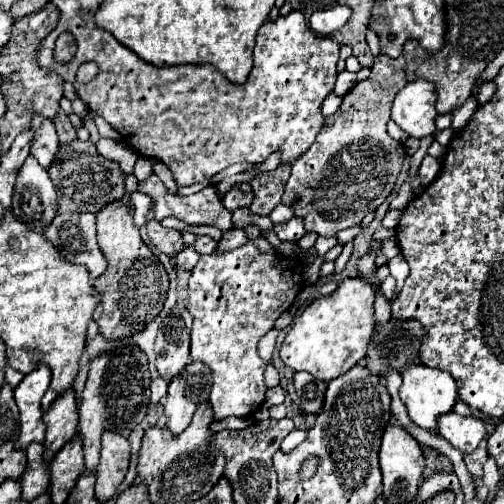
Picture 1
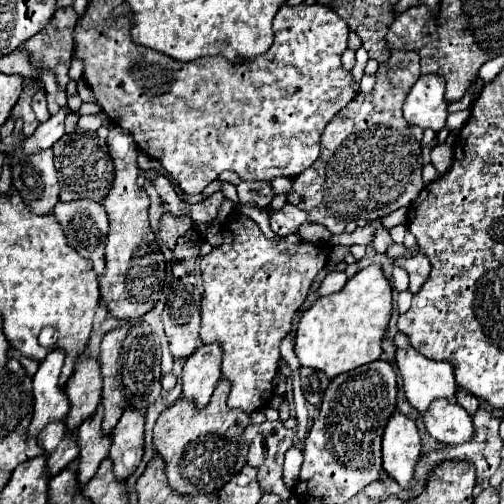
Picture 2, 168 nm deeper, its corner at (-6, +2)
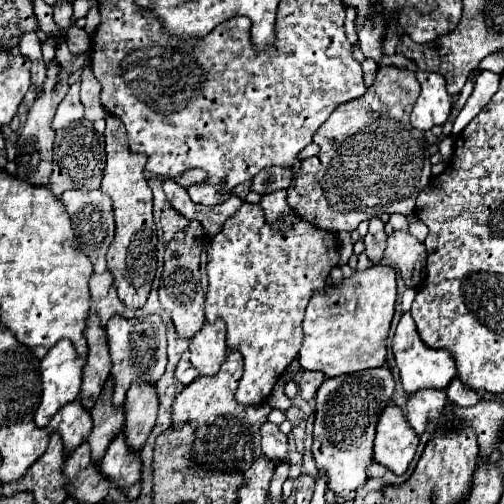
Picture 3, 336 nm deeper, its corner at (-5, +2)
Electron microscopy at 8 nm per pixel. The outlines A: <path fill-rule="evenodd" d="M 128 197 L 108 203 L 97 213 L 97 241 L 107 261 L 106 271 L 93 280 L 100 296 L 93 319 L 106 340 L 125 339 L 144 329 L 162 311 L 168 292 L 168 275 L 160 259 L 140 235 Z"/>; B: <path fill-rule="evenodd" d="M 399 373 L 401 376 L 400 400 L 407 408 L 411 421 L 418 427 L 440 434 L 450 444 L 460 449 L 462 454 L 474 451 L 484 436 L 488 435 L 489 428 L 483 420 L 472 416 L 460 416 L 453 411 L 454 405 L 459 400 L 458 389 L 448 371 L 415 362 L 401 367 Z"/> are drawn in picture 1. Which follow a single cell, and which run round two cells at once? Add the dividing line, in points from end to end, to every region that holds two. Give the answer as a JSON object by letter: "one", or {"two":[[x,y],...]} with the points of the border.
{"A":"one","B":{"two":[[452,411],[444,412],[436,419],[435,431]]}}

